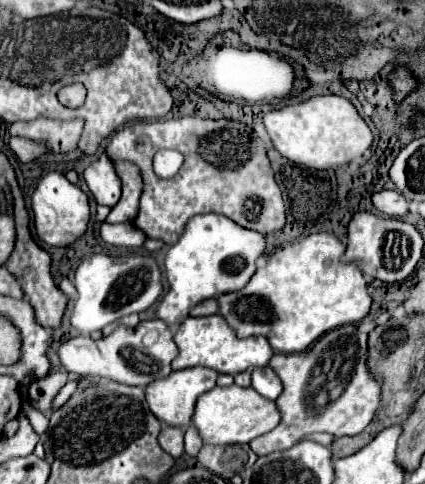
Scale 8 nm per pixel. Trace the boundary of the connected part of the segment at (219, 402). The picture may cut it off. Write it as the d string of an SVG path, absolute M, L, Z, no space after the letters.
M237 384L227 388L215 386L213 390L201 394L193 416L193 424L201 432L205 444L247 444L253 438L273 430L279 420L281 416L275 402L259 396L253 388L241 388Z

